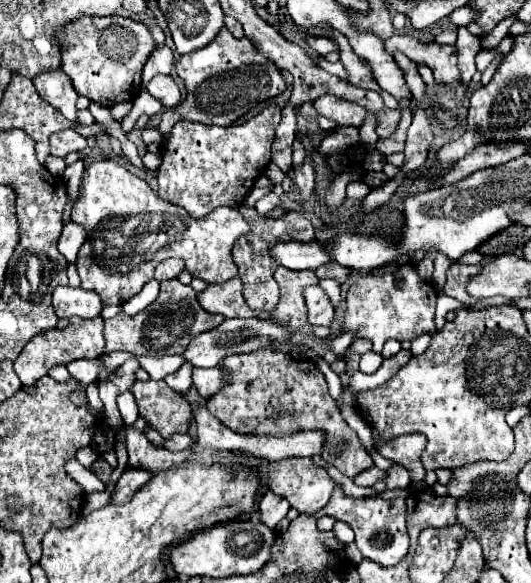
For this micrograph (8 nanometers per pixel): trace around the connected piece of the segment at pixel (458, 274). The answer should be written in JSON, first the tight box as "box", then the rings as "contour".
{"box":[443,263,515,309],"contour":[[[453,263],[447,269],[447,283],[445,283],[443,291],[449,297],[455,297],[457,301],[465,303],[469,309],[483,309],[483,307],[491,307],[491,305],[515,305],[515,301],[513,299],[507,299],[507,297],[491,297],[491,299],[475,299],[475,297],[469,297],[465,285],[469,283],[469,277],[475,277],[481,269],[483,269],[481,263],[477,263],[477,265]]]}

